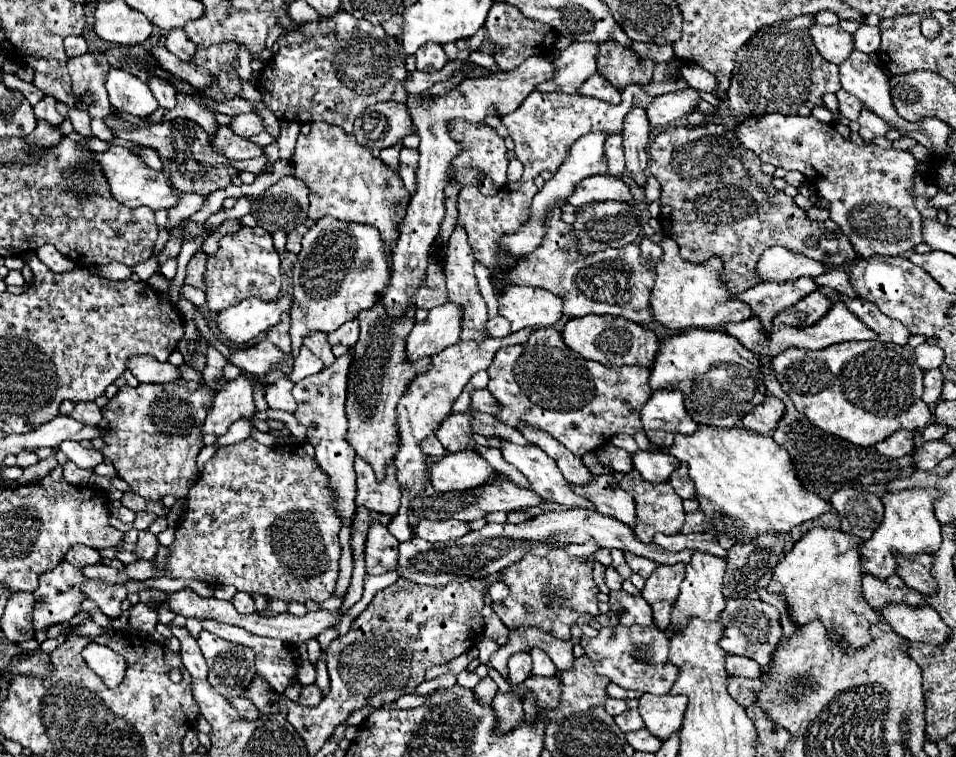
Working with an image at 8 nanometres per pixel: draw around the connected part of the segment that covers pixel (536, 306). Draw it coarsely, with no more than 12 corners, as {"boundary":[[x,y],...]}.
{"boundary":[[541,288],[497,294],[511,332],[553,326],[563,300]]}

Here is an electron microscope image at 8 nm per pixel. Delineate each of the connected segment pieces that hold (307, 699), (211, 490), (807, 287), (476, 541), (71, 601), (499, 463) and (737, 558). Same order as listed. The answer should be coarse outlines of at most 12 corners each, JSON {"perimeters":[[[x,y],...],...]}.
{"perimeters":[[[315,684],[301,686],[299,704],[317,706],[321,692]],[[303,446],[219,448],[165,576],[325,602],[341,520]],[[815,280],[761,282],[733,298],[771,330],[775,314],[817,292]],[[591,510],[487,524],[451,542],[413,536],[397,570],[445,586],[503,570],[525,554],[595,540],[657,564],[689,562]],[[61,562],[33,592],[35,632],[69,622],[85,600],[81,568]],[[474,444],[474,449],[515,486],[531,490],[531,484],[515,466],[503,460],[501,450]],[[837,512],[791,534],[763,534],[727,552],[723,596],[765,588],[777,562],[811,528],[839,528]]]}

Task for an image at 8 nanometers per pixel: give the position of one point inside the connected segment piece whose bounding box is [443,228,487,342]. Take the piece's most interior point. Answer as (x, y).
(461, 284)

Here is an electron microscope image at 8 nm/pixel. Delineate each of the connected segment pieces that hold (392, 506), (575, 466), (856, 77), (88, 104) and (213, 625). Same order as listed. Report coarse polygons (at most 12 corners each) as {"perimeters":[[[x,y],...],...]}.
{"perimeters":[[[355,458],[355,504],[395,516],[401,500],[395,466],[383,482]],[[543,430],[519,432],[549,454],[567,482],[585,486],[593,474],[563,444]],[[869,54],[839,66],[845,92],[901,134],[917,130],[897,114],[889,78]],[[105,54],[67,60],[77,108],[91,118],[111,112]],[[203,620],[203,628],[255,652],[257,674],[279,694],[295,672],[285,642]]]}

